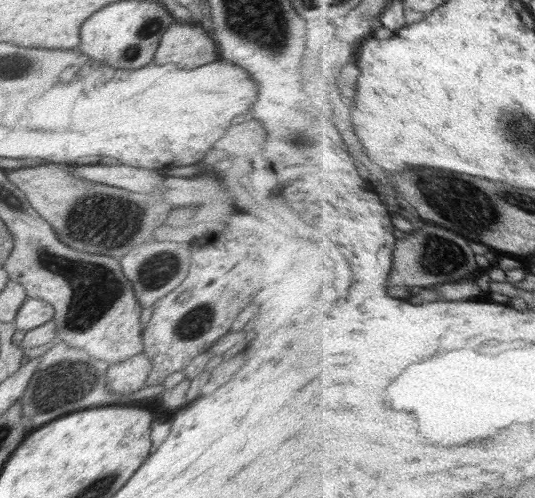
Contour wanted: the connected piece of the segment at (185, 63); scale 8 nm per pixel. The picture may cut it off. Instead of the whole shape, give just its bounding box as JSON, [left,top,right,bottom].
[154,20,220,70]

